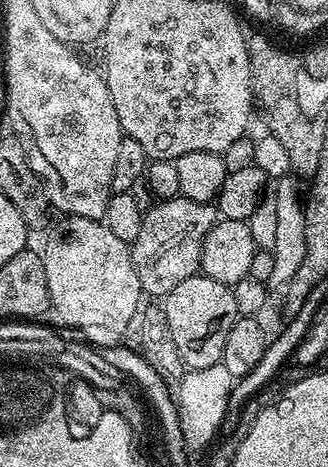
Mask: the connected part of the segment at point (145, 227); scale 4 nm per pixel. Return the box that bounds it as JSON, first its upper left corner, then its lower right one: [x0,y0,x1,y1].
[130,195,219,298]

